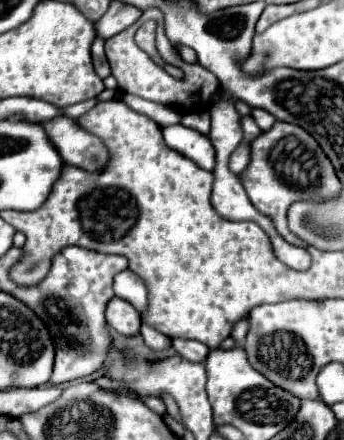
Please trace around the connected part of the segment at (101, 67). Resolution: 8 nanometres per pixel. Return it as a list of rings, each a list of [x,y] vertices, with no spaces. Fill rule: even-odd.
[[[96,37],[91,46],[94,69],[101,79],[109,77],[109,71],[111,71],[109,69],[109,63],[107,63],[107,57],[105,57],[105,51],[103,51],[103,45],[105,45],[105,41],[100,37]]]

